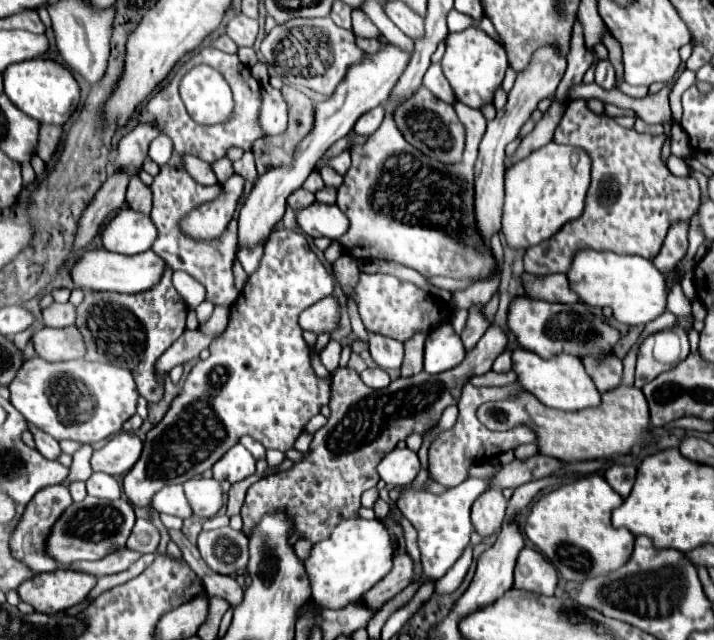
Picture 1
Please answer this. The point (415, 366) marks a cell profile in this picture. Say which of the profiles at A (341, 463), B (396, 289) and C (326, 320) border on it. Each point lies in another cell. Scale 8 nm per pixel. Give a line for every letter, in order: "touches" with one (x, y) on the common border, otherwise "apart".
A: touches (411, 375)
B: touches (414, 336)
C: apart

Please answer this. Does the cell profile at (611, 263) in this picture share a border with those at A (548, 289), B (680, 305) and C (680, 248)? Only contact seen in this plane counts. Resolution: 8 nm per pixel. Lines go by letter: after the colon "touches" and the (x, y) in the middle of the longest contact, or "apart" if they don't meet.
A: touches (571, 287)
B: touches (667, 299)
C: touches (658, 268)

